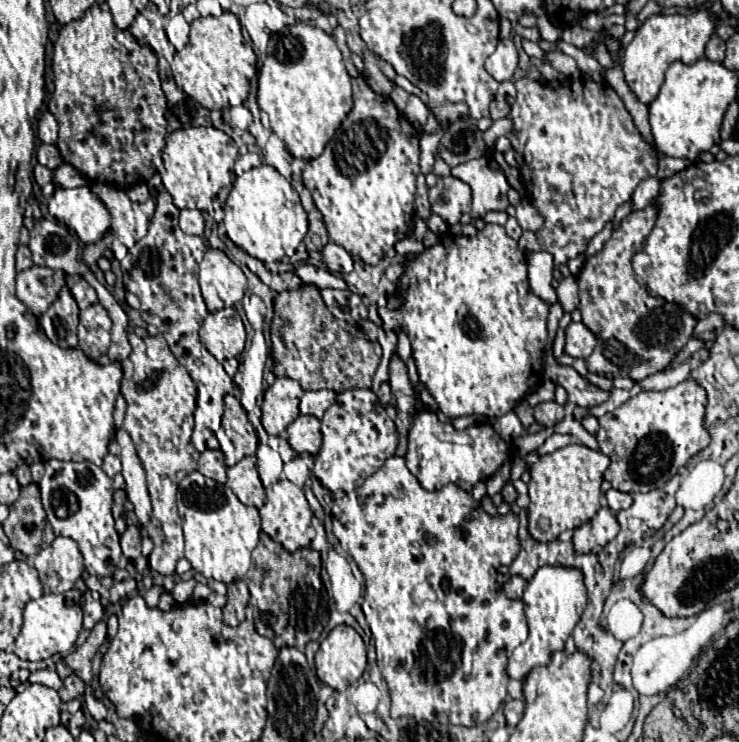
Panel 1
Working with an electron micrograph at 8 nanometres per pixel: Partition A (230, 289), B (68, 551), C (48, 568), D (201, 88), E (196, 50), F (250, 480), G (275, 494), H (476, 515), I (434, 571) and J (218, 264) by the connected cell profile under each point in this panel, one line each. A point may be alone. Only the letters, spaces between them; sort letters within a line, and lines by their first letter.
A J
B C
D E
F
G
H I

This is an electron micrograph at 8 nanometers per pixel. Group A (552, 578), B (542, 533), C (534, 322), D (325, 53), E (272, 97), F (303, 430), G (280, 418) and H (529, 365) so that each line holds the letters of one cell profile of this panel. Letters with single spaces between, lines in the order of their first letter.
A
B
C H
D E
F
G

